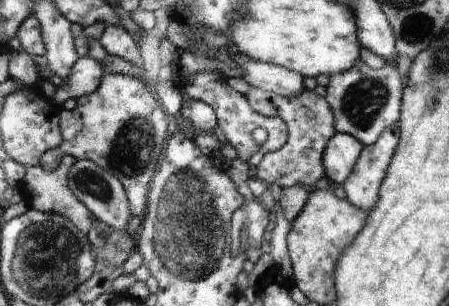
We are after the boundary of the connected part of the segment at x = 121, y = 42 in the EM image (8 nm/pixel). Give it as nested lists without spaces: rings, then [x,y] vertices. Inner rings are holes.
[[[109,25],[100,42],[110,54],[114,54],[143,67],[140,46],[123,26]]]

